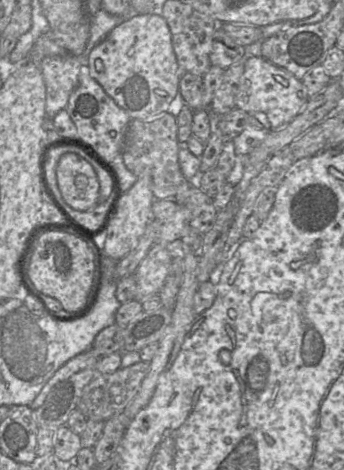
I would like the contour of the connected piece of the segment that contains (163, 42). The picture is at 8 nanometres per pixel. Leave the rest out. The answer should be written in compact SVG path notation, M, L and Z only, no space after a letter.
M130 14L90 51L87 65L92 78L131 119L145 121L167 113L171 102L179 92L182 70L173 50L168 24L159 14Z

